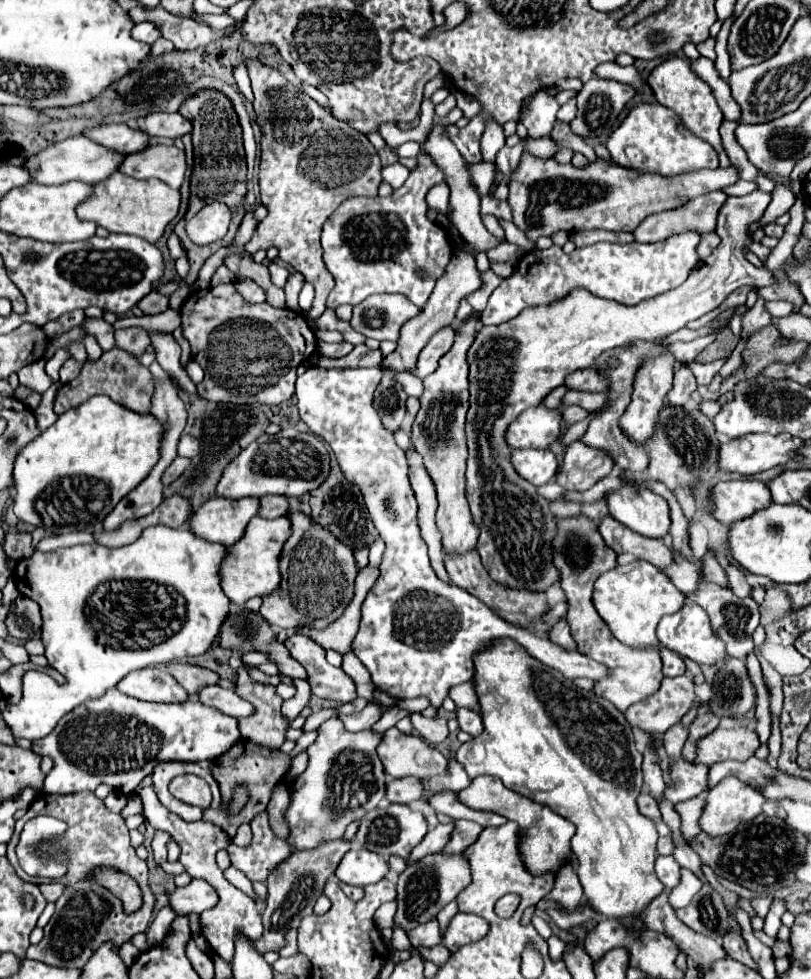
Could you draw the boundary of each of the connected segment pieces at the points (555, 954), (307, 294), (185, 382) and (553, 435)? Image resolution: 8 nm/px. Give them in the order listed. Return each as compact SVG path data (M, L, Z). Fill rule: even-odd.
M552 935L547 940L549 946L549 955L554 959L554 961L562 960L562 954L565 949L565 943L561 941L558 937Z
M306 283L306 285L302 287L302 291L300 291L300 309L302 309L304 315L310 311L312 301L314 301L314 287L312 287L310 283Z
M152 331L150 335L158 335L152 341L154 351L156 351L156 361L162 363L162 367L178 379L178 383L184 391L188 391L189 394L198 394L196 385L190 381L190 377L180 367L180 345L172 337L172 333Z
M544 405L530 407L514 419L506 431L506 443L512 449L546 449L560 435L562 415Z

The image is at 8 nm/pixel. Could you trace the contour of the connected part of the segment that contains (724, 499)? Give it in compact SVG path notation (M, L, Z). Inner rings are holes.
M720 481L710 489L710 503L712 517L722 525L730 525L730 521L766 507L770 493L766 483L760 481Z

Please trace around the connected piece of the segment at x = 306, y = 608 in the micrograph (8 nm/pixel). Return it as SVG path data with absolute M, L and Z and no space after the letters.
M296 511L288 515L292 521L292 533L286 539L280 555L280 585L264 595L260 615L274 629L326 629L334 623L354 597L354 579L358 575L358 563L352 547L338 541L330 531L322 529L308 515Z

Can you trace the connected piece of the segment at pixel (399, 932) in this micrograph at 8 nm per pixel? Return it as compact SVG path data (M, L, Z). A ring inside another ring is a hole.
M395 928L393 930L391 942L392 949L396 950L409 950L412 946L406 932L400 928Z

